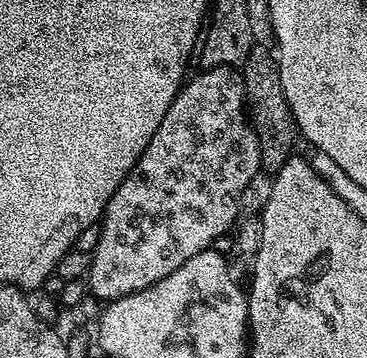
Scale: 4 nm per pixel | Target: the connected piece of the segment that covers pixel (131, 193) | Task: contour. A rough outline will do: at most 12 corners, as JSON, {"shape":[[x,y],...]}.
{"shape":[[242,72],[188,76],[101,218],[100,302],[232,232],[260,176]]}

